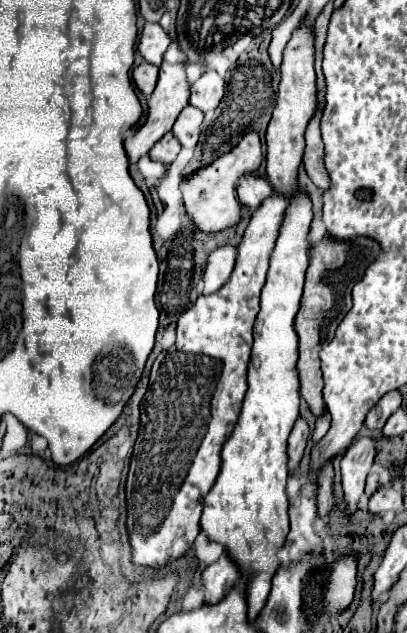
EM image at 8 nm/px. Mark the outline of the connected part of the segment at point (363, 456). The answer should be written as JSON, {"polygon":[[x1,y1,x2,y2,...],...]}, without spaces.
{"polygon":[[358,438,352,442,342,458,342,488,346,498,346,514,358,510,360,496,364,494,366,476,376,458,376,444,372,438]]}

